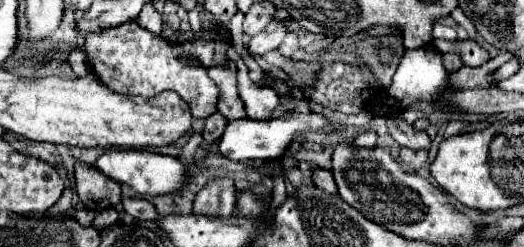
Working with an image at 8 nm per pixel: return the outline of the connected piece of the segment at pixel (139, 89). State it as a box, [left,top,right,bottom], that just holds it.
[84,22,226,118]

